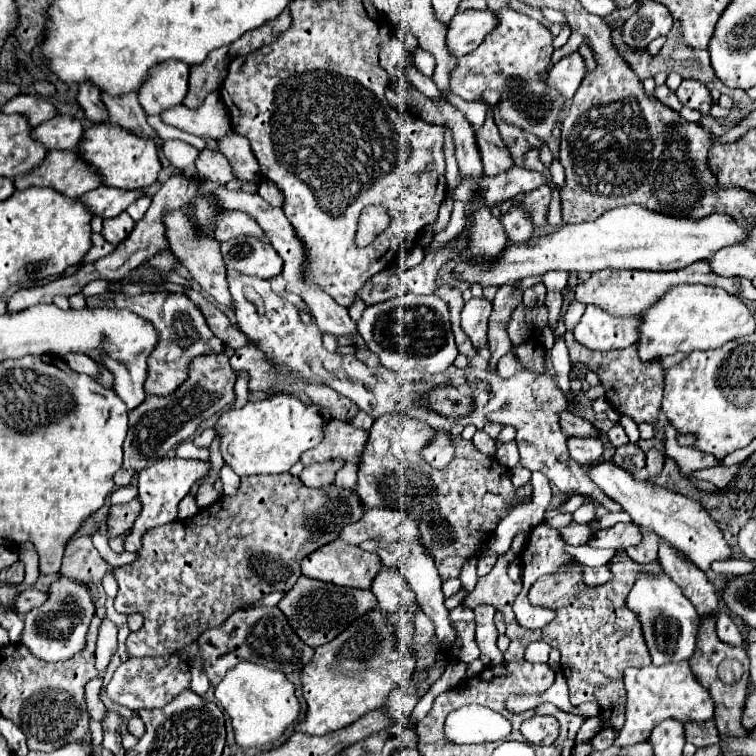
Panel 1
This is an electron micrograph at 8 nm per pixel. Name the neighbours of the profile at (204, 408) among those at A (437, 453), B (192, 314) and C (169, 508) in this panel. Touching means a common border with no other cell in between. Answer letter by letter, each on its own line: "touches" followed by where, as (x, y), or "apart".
A: apart
B: touches (187, 374)
C: touches (154, 463)

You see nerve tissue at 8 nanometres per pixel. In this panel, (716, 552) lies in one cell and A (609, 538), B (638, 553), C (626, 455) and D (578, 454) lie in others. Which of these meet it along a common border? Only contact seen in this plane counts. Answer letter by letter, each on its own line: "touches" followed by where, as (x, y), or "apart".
A: touches (638, 525)
B: touches (653, 532)
C: touches (621, 468)
D: touches (596, 463)

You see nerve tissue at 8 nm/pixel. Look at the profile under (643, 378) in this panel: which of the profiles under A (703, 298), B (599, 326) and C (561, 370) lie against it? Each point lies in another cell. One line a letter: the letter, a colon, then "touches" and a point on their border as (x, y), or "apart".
A: touches (642, 359)
B: touches (598, 350)
C: touches (567, 351)

